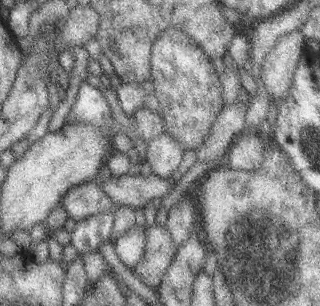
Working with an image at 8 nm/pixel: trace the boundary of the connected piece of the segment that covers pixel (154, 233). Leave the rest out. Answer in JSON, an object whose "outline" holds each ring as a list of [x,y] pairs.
{"outline":[[[150,225],[144,230],[142,258],[131,269],[142,283],[156,290],[174,256],[174,243],[164,225]]]}

